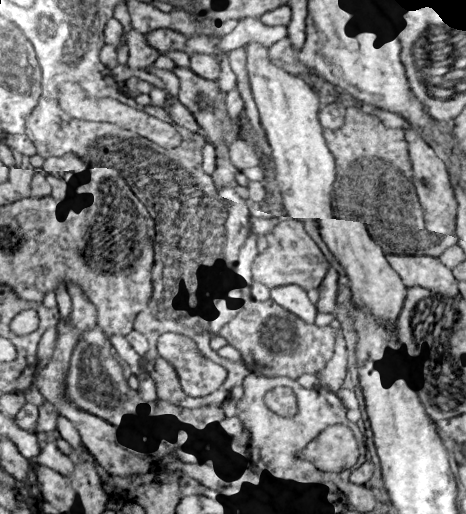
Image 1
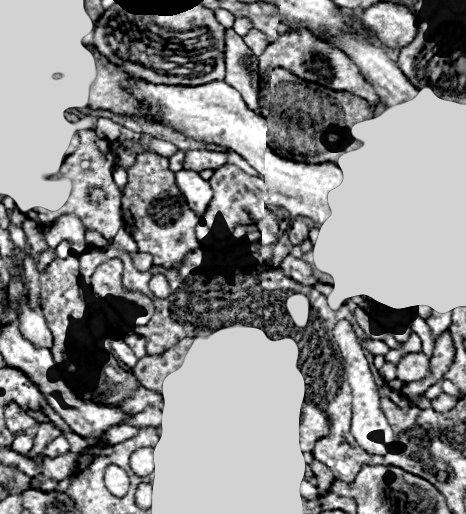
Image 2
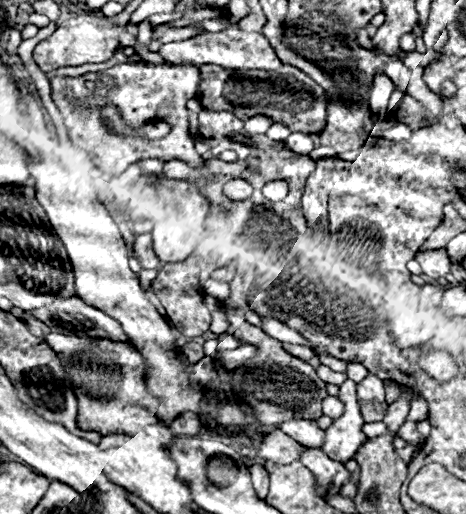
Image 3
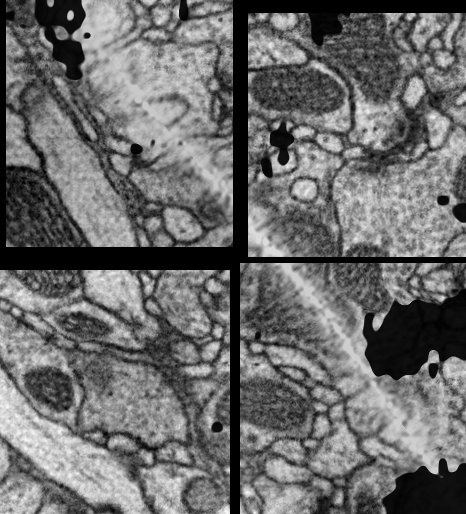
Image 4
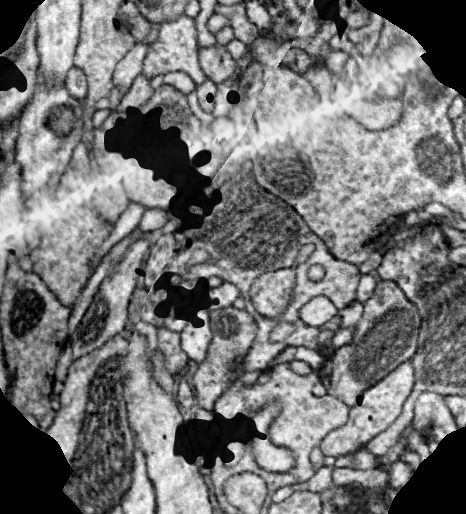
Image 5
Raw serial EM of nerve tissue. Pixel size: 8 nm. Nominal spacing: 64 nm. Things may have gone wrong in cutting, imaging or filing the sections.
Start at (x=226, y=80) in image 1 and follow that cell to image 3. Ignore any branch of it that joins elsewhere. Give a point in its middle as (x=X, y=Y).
(x=330, y=475)

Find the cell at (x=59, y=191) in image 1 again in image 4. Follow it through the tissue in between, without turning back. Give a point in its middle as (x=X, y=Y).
(x=441, y=281)

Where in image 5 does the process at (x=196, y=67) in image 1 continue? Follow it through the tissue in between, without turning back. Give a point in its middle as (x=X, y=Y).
(x=134, y=97)

